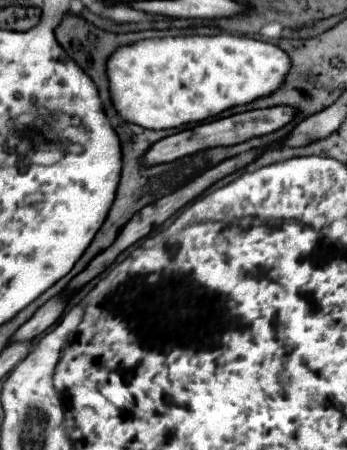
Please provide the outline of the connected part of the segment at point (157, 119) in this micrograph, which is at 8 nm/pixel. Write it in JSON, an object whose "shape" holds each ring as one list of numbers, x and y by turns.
{"shape":[[224,33,144,39,134,45,120,47,108,59,110,95,118,115,146,129,180,127,192,121,214,117,234,105,246,105,256,97,264,97,264,93,274,93,280,87,280,81,286,79,288,69,288,55,280,47,250,37,230,37]]}

